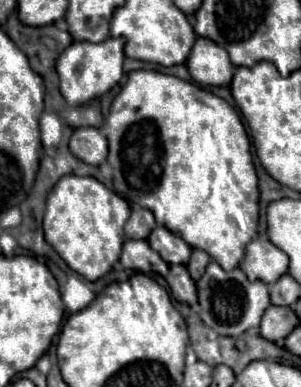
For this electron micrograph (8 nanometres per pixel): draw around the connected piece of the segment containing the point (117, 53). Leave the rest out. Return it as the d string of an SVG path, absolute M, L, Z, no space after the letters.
M109 37L103 43L79 41L71 43L55 61L55 69L59 73L59 91L71 107L85 107L93 99L105 95L113 85L123 77L123 59L125 59L125 39Z

